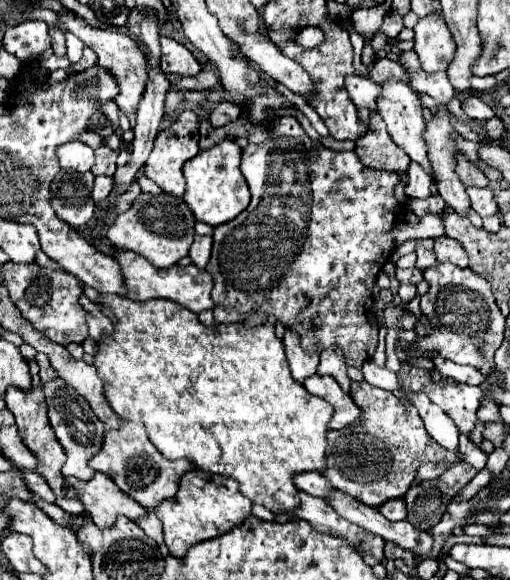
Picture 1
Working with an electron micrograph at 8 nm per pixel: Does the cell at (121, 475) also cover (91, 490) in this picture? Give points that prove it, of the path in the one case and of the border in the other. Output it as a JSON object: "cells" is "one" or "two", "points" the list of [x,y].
{"cells":"two","points":[[95,472],[108,475],[116,483],[117,488],[121,489],[121,492],[126,493],[134,501],[137,501],[137,504],[143,505],[146,508]]}

